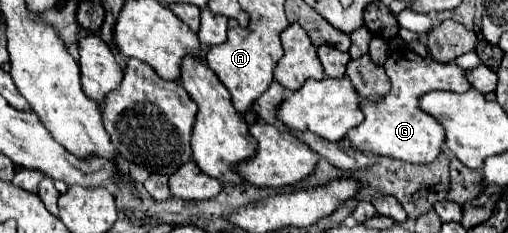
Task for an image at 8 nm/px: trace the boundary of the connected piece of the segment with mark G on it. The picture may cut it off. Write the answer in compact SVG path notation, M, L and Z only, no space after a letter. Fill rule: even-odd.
M394 51L384 63L384 69L390 77L392 89L384 97L376 101L360 101L360 109L364 113L362 125L348 131L348 141L354 149L362 153L374 153L384 155L408 163L430 163L440 153L440 145L444 143L444 127L428 117L418 107L418 97L432 89L448 89L456 93L466 93L472 85L466 79L466 69L458 67L456 63L438 63L432 57L420 57L414 51ZM440 73L440 75L434 75ZM434 77L438 79L438 85Z

